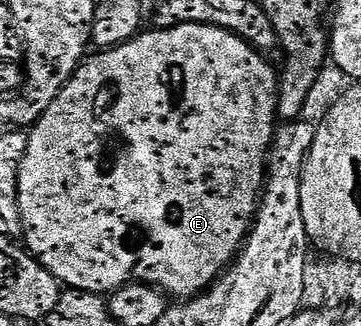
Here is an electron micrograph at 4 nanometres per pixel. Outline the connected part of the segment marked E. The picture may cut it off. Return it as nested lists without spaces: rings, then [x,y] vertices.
[[[180,23],[177,27],[161,27],[151,30],[145,30],[137,35],[135,39],[130,39],[128,42],[120,44],[119,47],[101,50],[96,53],[100,55],[94,56],[95,54],[93,54],[87,61],[81,62],[79,69],[72,76],[72,80],[63,87],[60,95],[53,100],[48,110],[44,112],[43,117],[31,128],[28,135],[28,152],[25,153],[24,163],[20,169],[21,215],[24,218],[26,240],[28,239],[28,243],[26,242],[27,250],[35,255],[41,265],[55,279],[59,279],[65,288],[75,289],[80,293],[111,293],[117,291],[119,287],[124,287],[126,284],[135,281],[137,283],[148,283],[151,287],[159,287],[165,296],[173,297],[172,295],[177,295],[178,298],[184,299],[183,301],[188,301],[207,291],[228,270],[230,264],[236,259],[238,252],[243,248],[248,233],[252,229],[258,204],[262,198],[261,192],[263,192],[266,182],[266,164],[270,159],[272,140],[278,130],[278,75],[276,79],[275,73],[268,68],[268,63],[264,60],[267,58],[261,52],[250,46],[242,37],[238,37],[232,31],[227,31],[221,27],[202,25],[201,23]]]

